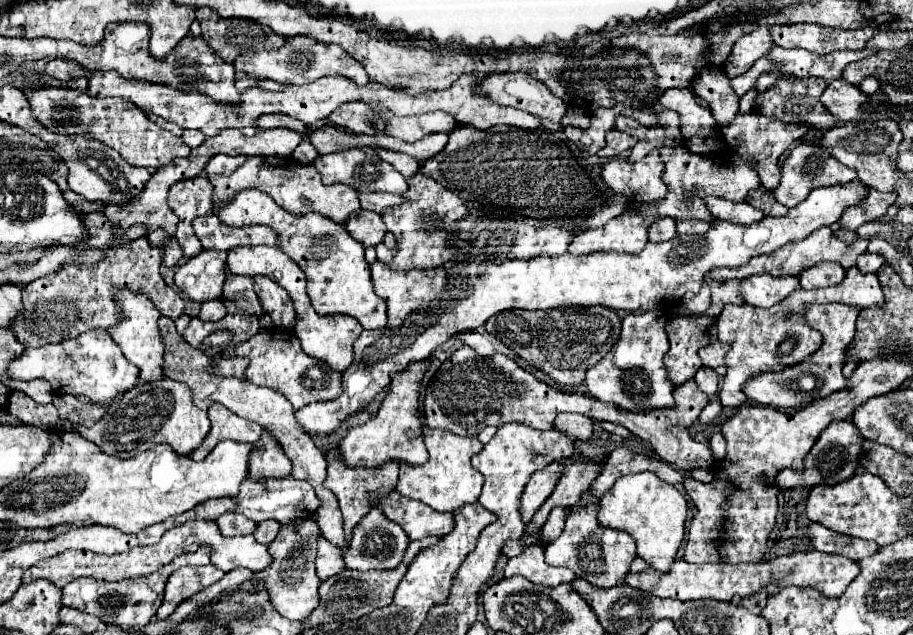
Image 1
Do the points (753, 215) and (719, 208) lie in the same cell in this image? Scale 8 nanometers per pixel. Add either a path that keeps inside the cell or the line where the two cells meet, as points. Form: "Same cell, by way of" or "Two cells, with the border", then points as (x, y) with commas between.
Same cell, by way of (751, 215)

